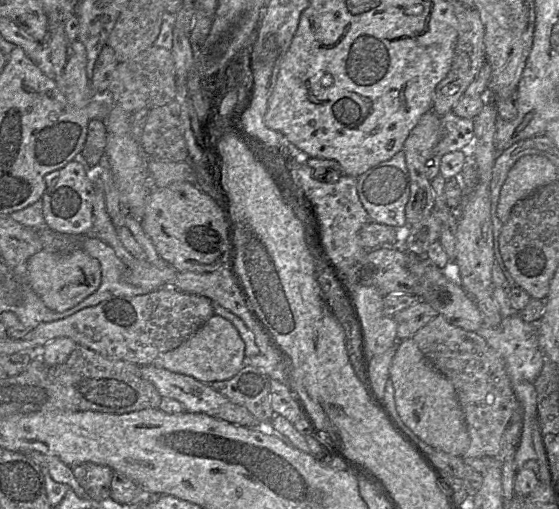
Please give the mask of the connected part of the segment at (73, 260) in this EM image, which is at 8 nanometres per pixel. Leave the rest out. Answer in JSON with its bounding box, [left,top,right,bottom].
[28,248,101,312]

